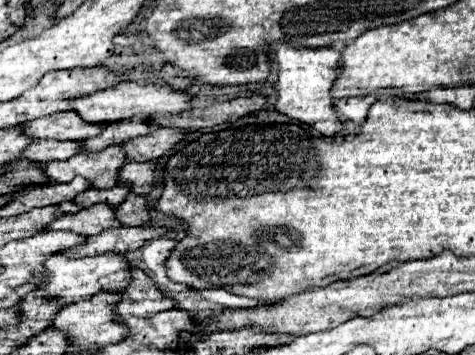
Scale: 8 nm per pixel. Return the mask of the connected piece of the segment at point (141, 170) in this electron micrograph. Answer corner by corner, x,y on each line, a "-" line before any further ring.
128,162
120,168
118,178
122,184
130,184
132,192
148,194
154,184
154,162

